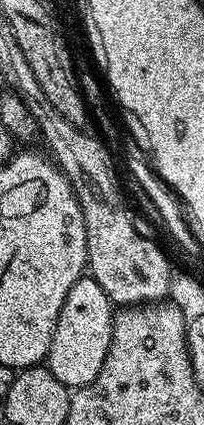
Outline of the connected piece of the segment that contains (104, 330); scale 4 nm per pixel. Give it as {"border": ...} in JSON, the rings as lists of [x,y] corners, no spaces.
{"border":[[[90,276],[78,278],[73,286],[69,288],[61,304],[59,315],[56,318],[51,343],[47,348],[47,355],[45,357],[47,369],[53,372],[53,376],[57,376],[57,380],[61,380],[61,384],[65,384],[69,388],[88,386],[97,376],[97,372],[101,370],[101,364],[104,363],[105,356],[107,355],[108,346],[111,343],[112,317],[113,303],[101,288],[101,284],[97,284],[94,278]]]}

